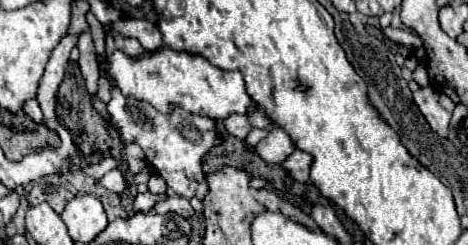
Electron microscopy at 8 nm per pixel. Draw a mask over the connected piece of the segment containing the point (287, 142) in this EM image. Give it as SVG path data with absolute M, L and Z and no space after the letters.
M275 128L269 132L269 136L263 142L259 142L259 146L255 146L255 150L265 162L281 164L295 150L295 144L283 128Z

